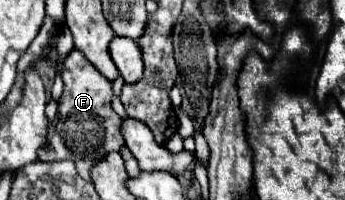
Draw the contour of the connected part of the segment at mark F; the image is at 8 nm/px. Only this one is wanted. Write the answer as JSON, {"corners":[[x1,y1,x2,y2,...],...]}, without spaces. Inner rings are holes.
{"corners":[[71,50,65,58,65,70,63,70,63,96,59,98,59,110,57,118,49,126,49,144,47,152,39,156,43,162,55,162,55,160,71,160,77,166,77,172,83,180,91,182,91,168,99,164,109,152,119,152,121,146,125,146,125,138,121,132,123,118,115,114,111,108,113,88,111,82,101,76,95,66,89,64,89,60,79,52]]}

